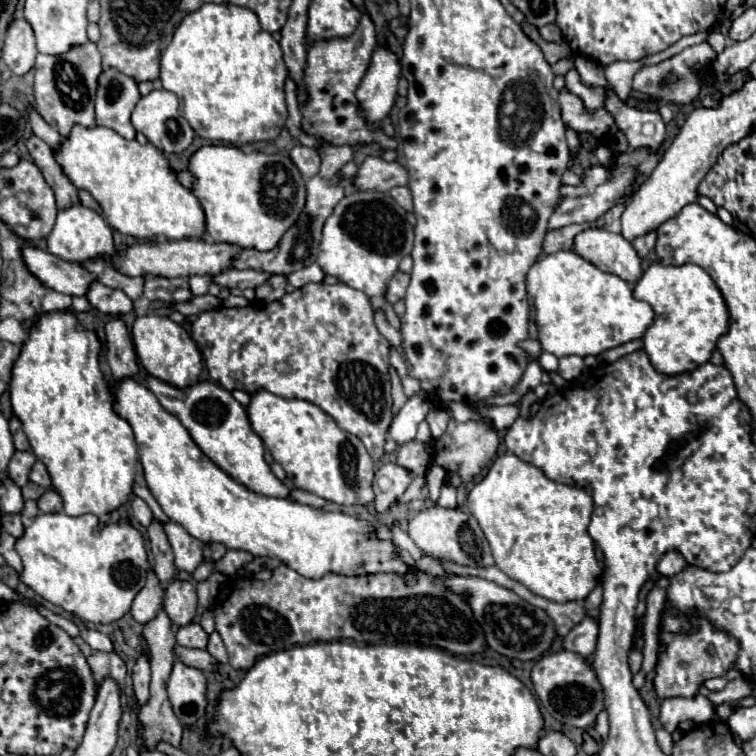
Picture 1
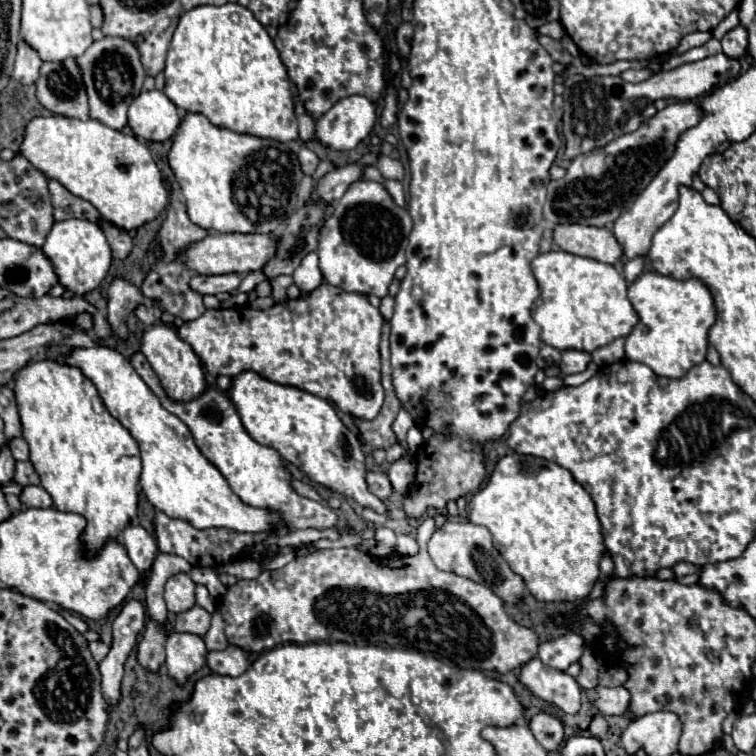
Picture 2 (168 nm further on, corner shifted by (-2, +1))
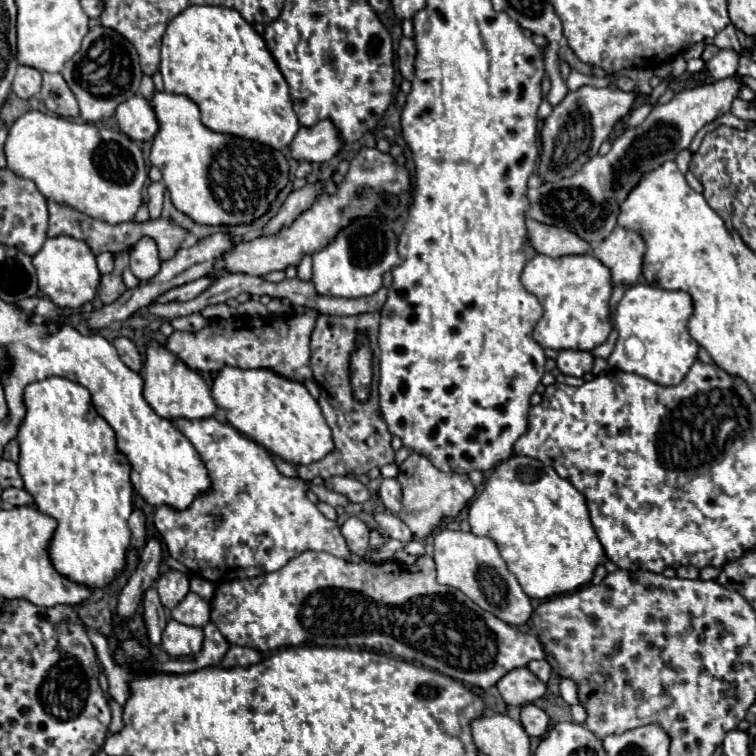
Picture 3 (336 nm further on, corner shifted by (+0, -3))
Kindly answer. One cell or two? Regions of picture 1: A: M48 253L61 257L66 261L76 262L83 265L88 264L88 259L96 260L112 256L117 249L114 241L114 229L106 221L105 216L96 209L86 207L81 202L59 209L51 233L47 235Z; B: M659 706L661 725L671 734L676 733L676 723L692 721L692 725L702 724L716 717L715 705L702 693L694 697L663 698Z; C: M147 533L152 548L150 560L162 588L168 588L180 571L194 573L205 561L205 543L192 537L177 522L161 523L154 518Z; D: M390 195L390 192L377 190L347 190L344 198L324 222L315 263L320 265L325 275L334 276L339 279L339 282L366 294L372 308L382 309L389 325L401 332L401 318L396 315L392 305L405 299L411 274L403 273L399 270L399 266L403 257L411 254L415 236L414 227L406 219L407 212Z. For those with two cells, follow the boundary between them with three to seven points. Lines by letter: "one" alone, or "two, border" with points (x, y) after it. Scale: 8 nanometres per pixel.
A: one
B: one
C: two, border (163, 523), (163, 531), (167, 536), (173, 553), (174, 566), (179, 571)
D: two, border (398, 269), (389, 279), (384, 292), (384, 298), (391, 306)

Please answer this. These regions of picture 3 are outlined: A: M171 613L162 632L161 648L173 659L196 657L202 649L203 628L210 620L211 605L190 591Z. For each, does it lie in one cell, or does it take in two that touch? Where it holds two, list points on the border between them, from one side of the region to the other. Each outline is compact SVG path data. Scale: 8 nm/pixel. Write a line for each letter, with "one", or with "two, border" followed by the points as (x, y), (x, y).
A: two, border (171, 619), (173, 618), (181, 623), (202, 629)

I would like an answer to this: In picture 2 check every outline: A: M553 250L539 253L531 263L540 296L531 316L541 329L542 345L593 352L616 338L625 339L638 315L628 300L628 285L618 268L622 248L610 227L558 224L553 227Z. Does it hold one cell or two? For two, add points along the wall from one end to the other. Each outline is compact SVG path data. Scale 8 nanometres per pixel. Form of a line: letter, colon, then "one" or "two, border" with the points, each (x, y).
A: two, border (554, 248), (563, 249), (570, 253), (584, 255), (617, 266)

